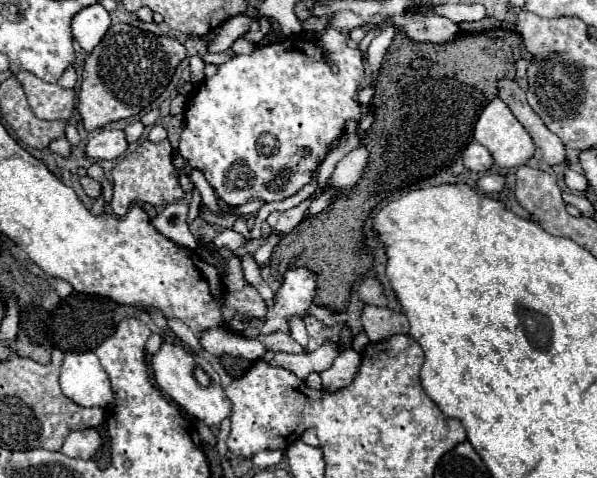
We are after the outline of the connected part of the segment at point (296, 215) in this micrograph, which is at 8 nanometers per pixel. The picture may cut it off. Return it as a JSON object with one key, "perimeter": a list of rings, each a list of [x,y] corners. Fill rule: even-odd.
{"perimeter":[[[316,193],[314,195],[310,195],[306,201],[302,201],[298,207],[294,207],[294,209],[288,209],[288,211],[272,211],[270,215],[268,215],[268,225],[276,231],[276,233],[280,233],[280,235],[286,235],[286,233],[290,233],[306,215],[308,215],[308,209],[310,209],[310,203],[316,199]]]}

